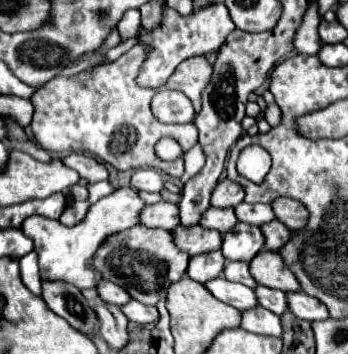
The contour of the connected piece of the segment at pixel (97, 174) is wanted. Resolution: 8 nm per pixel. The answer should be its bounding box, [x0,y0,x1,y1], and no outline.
[63,153,107,183]

